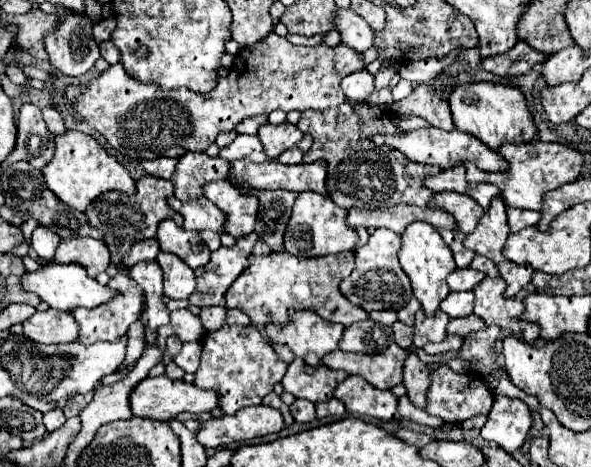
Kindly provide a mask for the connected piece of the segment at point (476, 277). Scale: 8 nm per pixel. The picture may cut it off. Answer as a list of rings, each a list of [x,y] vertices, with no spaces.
[[[457,268],[453,274],[449,274],[447,284],[451,290],[473,290],[475,284],[479,284],[485,278],[483,272],[473,268]]]

